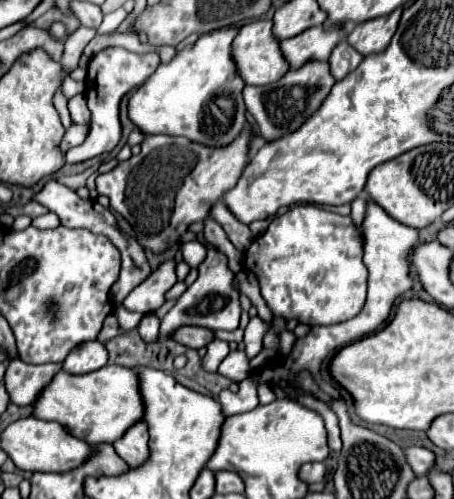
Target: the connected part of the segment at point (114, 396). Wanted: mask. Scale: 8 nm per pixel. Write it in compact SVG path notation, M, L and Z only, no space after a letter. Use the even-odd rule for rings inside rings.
M106 365L90 375L66 375L58 371L34 403L34 417L58 421L70 435L94 445L118 441L132 425L144 419L144 401L134 369Z

